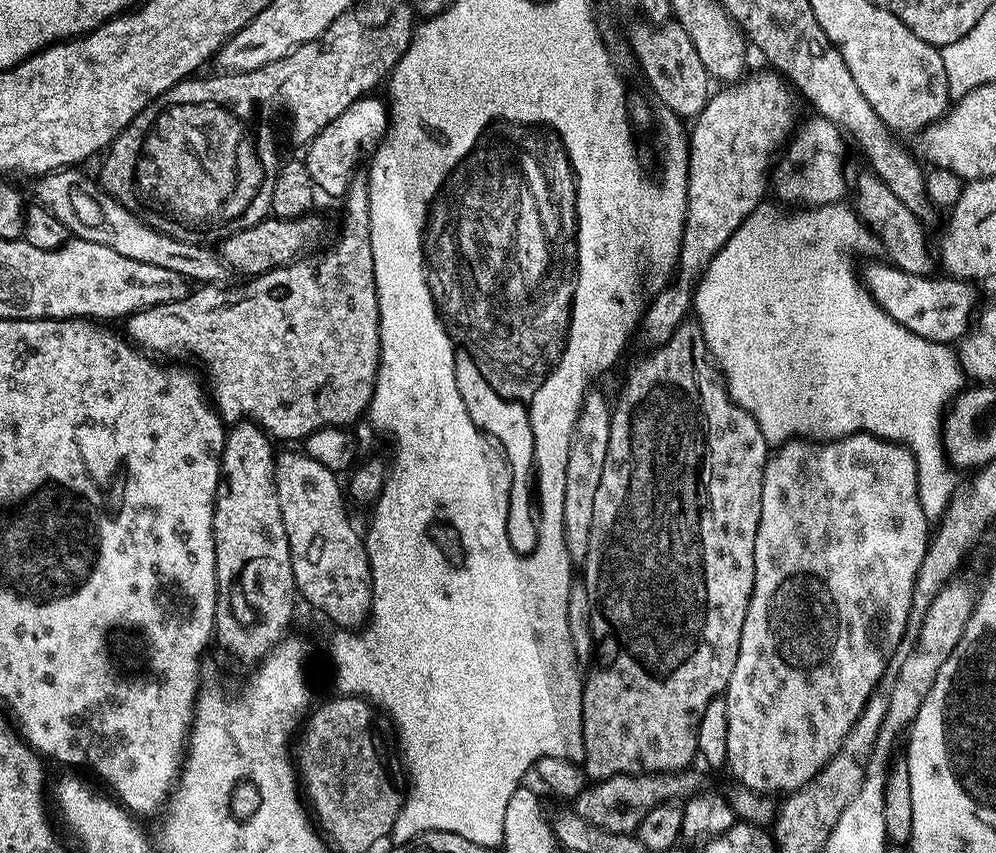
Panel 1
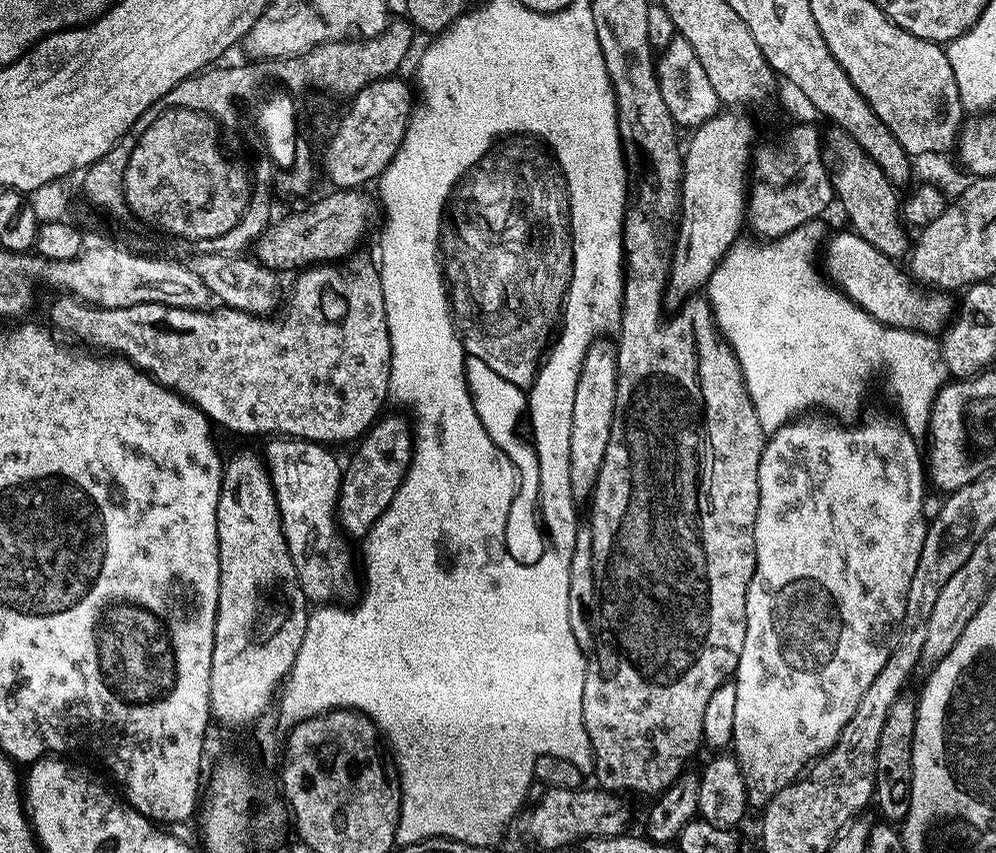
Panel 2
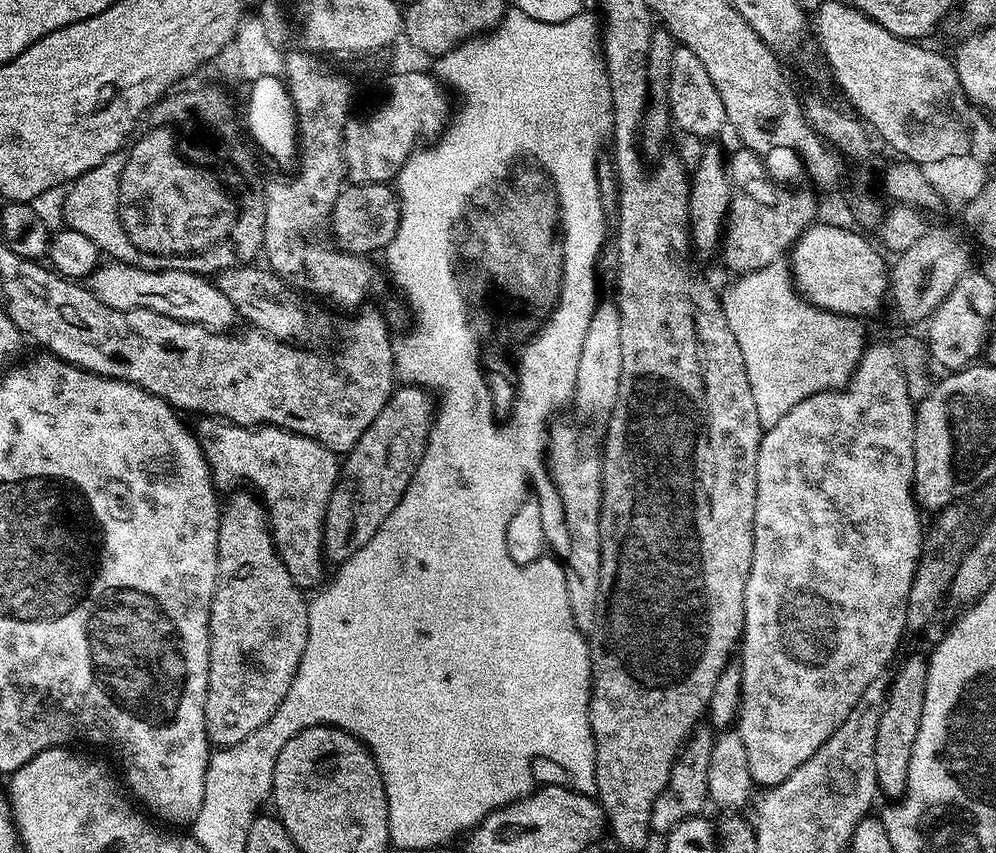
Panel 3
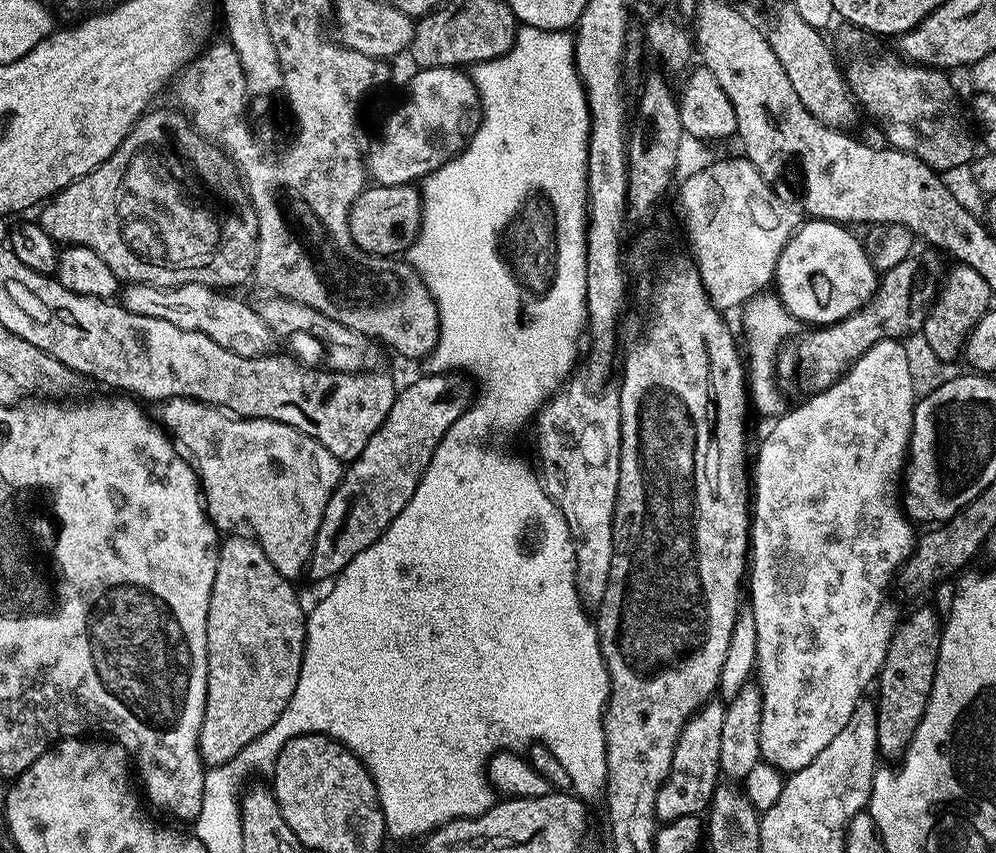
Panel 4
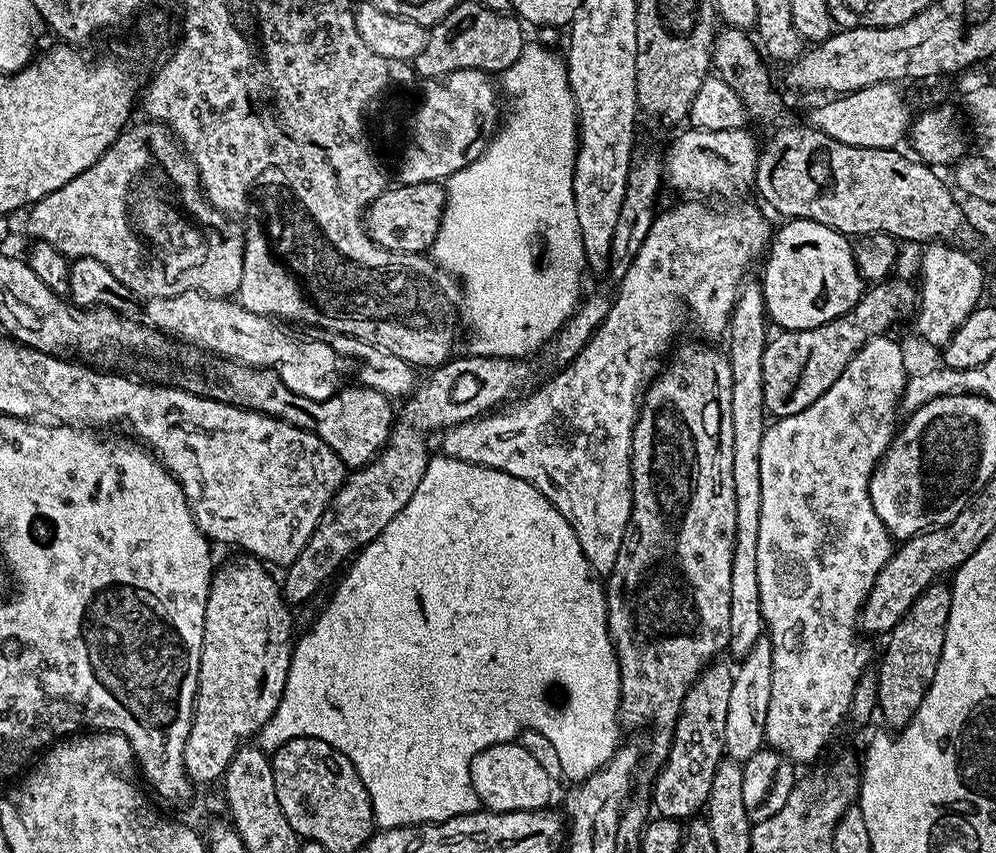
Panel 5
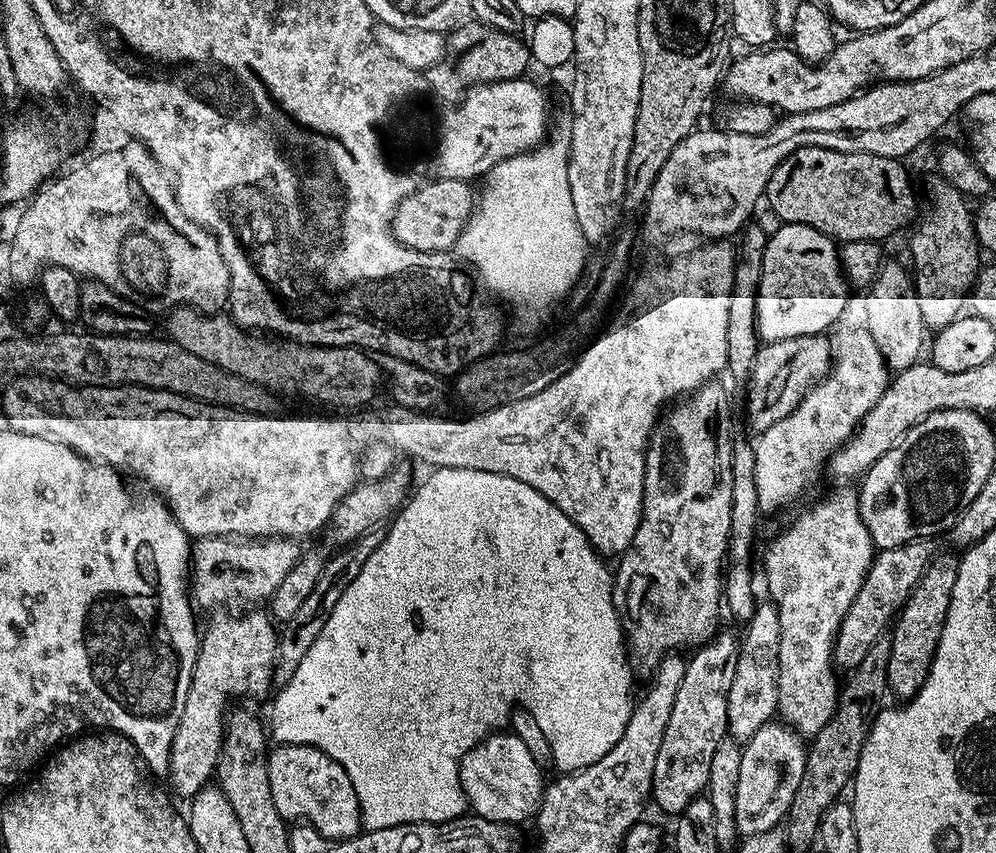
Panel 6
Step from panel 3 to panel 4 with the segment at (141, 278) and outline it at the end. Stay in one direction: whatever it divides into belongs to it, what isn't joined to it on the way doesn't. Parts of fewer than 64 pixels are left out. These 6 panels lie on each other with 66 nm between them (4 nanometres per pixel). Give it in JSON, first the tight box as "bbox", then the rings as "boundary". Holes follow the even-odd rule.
{"bbox":[122,284,274,356],"boundary":[[[128,284],[122,292],[122,303],[134,314],[146,314],[150,318],[162,318],[182,326],[182,330],[194,330],[214,338],[218,346],[243,356],[262,356],[273,351],[274,337],[262,322],[255,307],[224,290],[208,288],[205,284],[180,284],[177,288],[159,288],[153,284]]]}

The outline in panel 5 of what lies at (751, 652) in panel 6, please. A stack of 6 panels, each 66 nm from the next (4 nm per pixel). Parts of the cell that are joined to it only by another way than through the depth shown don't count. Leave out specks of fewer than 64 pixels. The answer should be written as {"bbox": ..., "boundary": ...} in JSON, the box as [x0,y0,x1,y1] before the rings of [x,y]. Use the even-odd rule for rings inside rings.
{"bbox":[724,635,774,762],"boundary":[[[761,635],[758,642],[754,642],[754,650],[737,664],[740,665],[735,665],[730,686],[730,707],[726,710],[724,751],[727,759],[745,762],[766,744],[766,710],[770,710],[770,678],[774,666],[772,643],[767,635]]]}

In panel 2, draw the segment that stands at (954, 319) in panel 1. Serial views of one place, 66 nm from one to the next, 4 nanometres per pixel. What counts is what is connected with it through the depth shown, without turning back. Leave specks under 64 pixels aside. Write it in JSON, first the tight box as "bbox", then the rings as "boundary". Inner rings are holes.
{"bbox":[822,230,954,334],"boundary":[[[851,230],[840,232],[830,240],[828,249],[826,244],[822,252],[823,271],[827,279],[859,308],[866,310],[866,314],[891,328],[905,328],[907,332],[921,334],[943,333],[953,323],[954,300],[952,304],[947,291],[929,290],[917,284],[897,261],[882,254],[882,250],[874,250],[870,242]]]}

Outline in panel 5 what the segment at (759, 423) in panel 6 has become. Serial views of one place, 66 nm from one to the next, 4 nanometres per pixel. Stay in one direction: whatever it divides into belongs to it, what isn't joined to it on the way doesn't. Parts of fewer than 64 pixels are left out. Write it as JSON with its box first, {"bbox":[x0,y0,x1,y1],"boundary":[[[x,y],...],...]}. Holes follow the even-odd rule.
{"bbox":[762,278,918,417],"boundary":[[[889,278],[871,285],[861,296],[859,304],[848,311],[847,316],[814,326],[810,330],[777,331],[771,337],[762,354],[762,382],[764,383],[764,407],[773,417],[793,416],[806,406],[818,402],[834,382],[846,370],[850,358],[867,340],[891,333],[899,320],[913,315],[918,307],[918,292],[908,280]]]}

